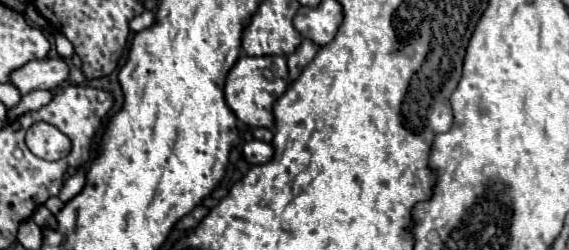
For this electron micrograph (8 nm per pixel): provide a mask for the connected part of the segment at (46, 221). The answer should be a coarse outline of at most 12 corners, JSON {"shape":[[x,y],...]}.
{"shape":[[44,205],[36,209],[32,221],[36,225],[56,225],[52,215]]}

